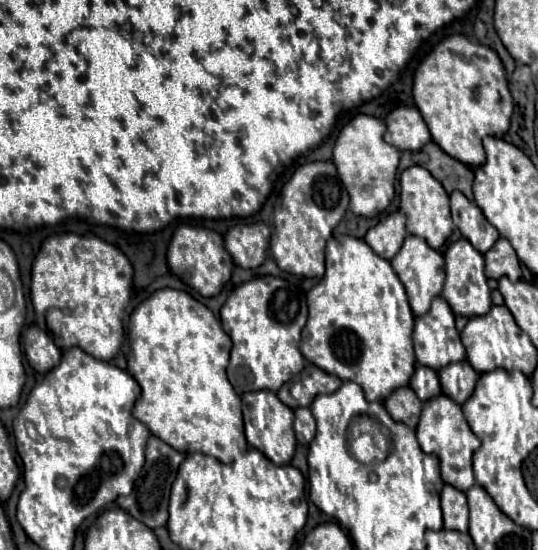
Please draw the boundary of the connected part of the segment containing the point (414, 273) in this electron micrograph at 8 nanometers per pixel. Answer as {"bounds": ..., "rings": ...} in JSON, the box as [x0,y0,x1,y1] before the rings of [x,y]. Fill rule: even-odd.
{"bounds":[390,235,444,317],"rings":[[[408,235],[402,249],[398,251],[398,255],[390,261],[396,275],[400,277],[404,289],[406,289],[406,295],[408,295],[408,301],[410,301],[410,307],[412,307],[412,313],[416,317],[424,315],[426,311],[430,311],[430,303],[434,297],[438,297],[442,293],[444,284],[444,257],[440,251],[428,247],[428,243],[422,239],[422,237],[416,237],[416,235]]]}

